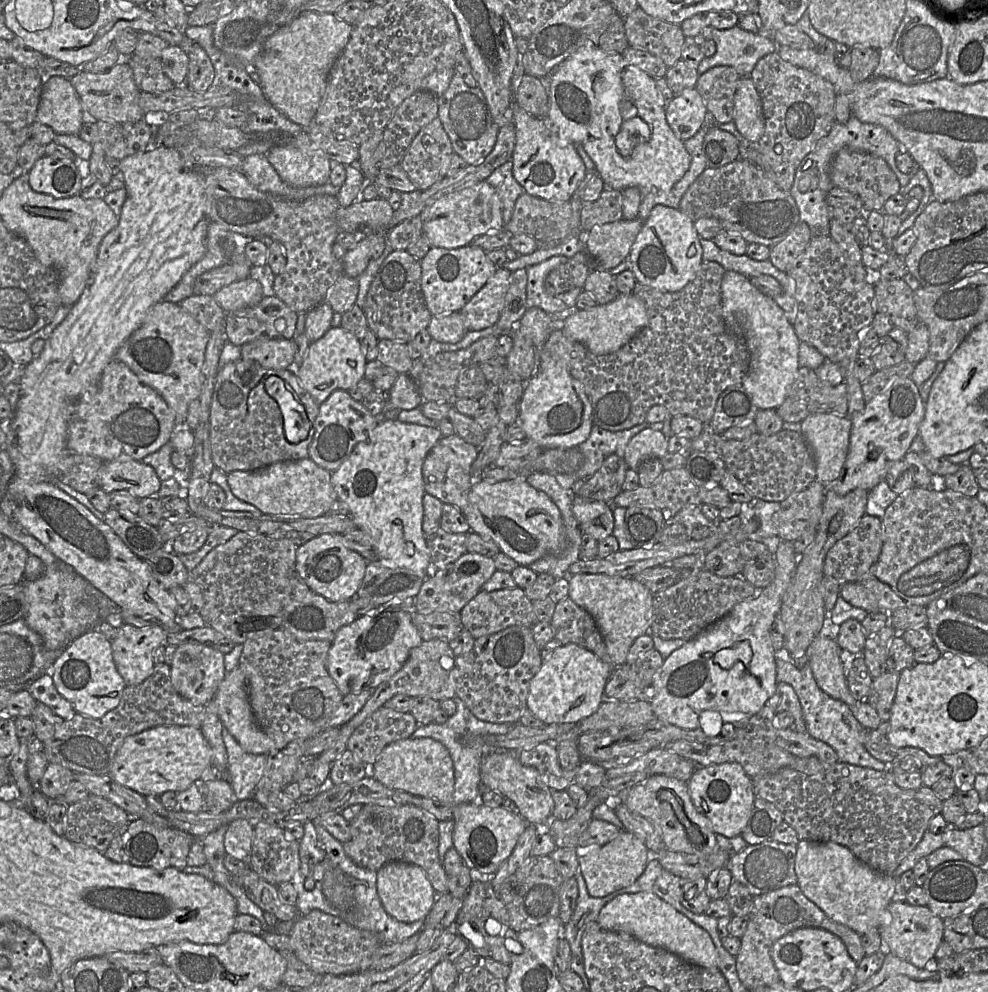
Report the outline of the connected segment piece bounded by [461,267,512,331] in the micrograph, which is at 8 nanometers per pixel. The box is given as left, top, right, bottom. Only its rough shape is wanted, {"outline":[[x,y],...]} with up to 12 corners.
{"outline":[[512,272],[495,274],[461,310],[468,331],[495,325]]}

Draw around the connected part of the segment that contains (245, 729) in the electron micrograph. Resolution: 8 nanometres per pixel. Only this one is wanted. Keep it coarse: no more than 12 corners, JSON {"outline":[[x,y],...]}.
{"outline":[[239,666],[213,700],[223,726],[246,752],[279,751],[259,727]]}

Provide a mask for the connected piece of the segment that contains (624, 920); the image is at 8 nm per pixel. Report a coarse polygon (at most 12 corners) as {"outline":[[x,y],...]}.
{"outline":[[653,893],[617,895],[596,922],[718,969],[709,933]]}

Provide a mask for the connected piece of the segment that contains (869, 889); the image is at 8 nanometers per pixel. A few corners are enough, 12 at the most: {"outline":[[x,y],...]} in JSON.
{"outline":[[800,840],[797,885],[861,936],[880,928],[896,878],[836,842]]}

